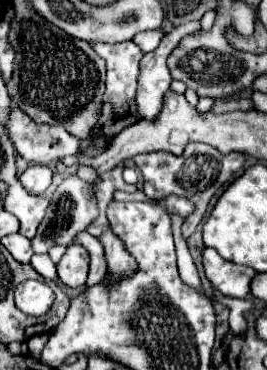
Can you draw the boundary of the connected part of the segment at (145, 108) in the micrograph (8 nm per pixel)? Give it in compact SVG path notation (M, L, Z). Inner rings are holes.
M191 21L182 24L163 36L161 44L145 54L139 64L139 82L137 82L137 112L143 120L155 120L161 114L163 106L163 94L171 86L171 74L167 70L167 58L171 50L179 44L179 40L194 31L200 30L199 21Z

